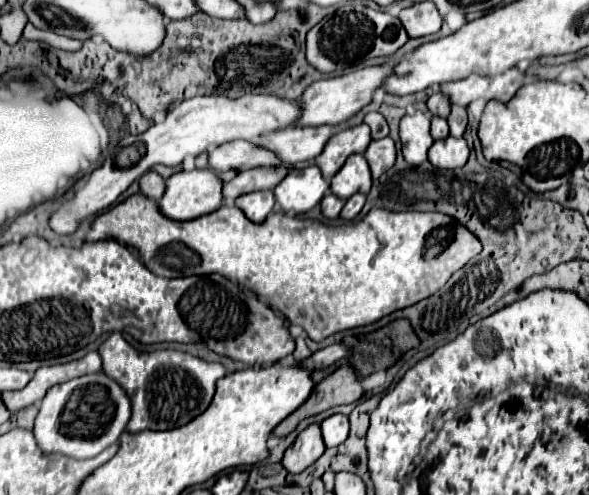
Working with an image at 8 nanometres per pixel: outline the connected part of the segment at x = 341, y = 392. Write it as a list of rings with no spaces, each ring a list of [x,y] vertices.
[[[343,365],[339,369],[335,369],[331,375],[327,375],[323,381],[319,381],[309,399],[295,409],[289,417],[285,417],[275,429],[273,435],[277,437],[285,437],[287,433],[291,433],[299,421],[317,415],[325,409],[331,409],[335,405],[345,405],[345,403],[355,403],[359,397],[363,395],[363,389],[355,377],[355,371],[349,365]]]

